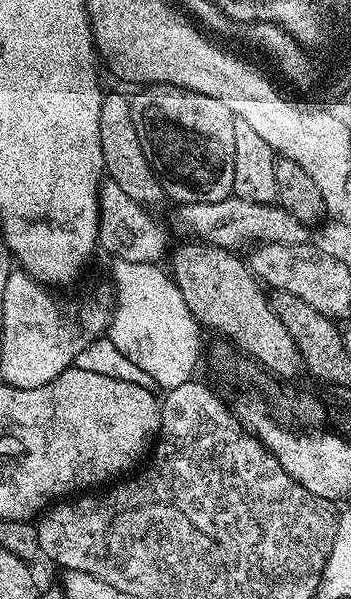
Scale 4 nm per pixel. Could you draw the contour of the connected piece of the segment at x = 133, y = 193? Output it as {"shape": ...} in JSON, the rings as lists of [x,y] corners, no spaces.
{"shape":[[[108,92],[103,99],[101,115],[101,155],[103,156],[103,168],[106,176],[129,199],[133,199],[139,205],[155,207],[159,200],[164,200],[163,184],[157,179],[157,175],[151,170],[151,164],[145,159],[145,151],[141,151],[141,139],[137,139],[137,131],[133,127],[131,118],[131,103],[125,96],[119,93]]]}

